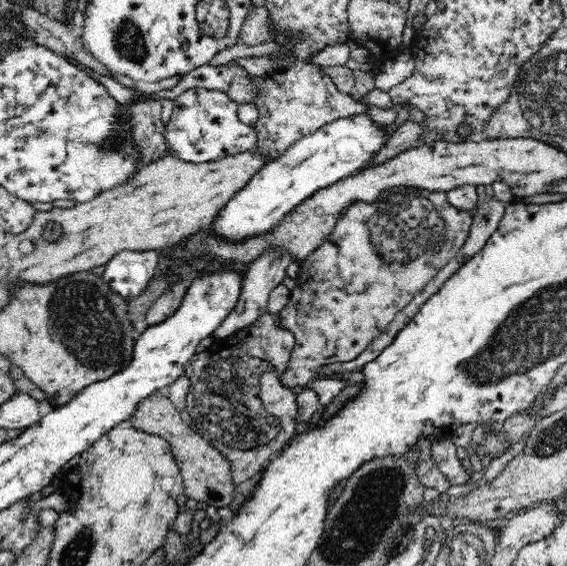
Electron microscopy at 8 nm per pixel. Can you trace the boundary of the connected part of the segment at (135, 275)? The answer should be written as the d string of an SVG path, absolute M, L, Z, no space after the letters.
M122 250L105 265L102 278L106 285L125 301L131 296L140 297L156 275L156 250Z

